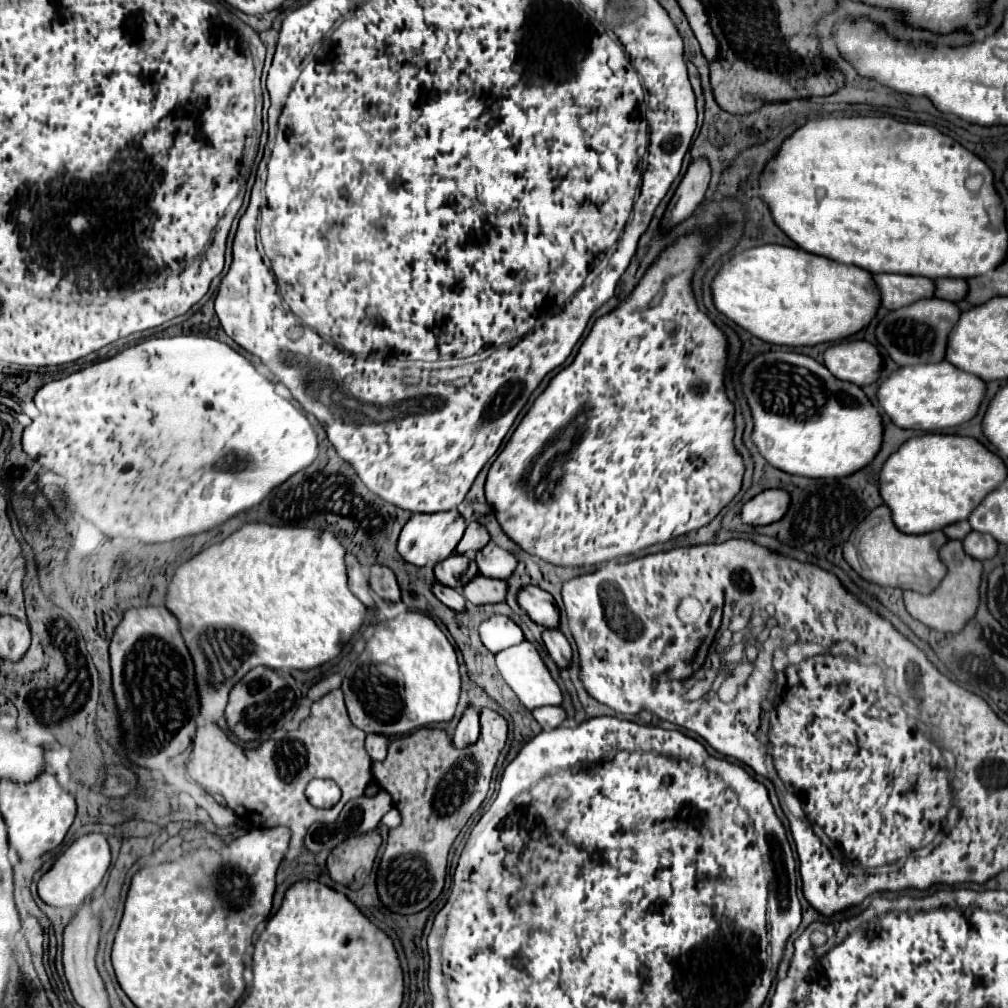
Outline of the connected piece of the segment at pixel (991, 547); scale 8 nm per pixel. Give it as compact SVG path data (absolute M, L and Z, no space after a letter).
M977 531L969 533L965 539L963 539L963 545L965 545L965 551L971 555L971 557L977 557L981 561L985 559L993 559L999 551L999 543L991 537L991 535L979 535Z

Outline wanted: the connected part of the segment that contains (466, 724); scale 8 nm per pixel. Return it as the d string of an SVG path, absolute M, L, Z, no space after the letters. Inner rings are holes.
M467 707L459 719L459 725L453 733L453 743L457 747L467 747L475 743L479 737L479 711L475 707Z

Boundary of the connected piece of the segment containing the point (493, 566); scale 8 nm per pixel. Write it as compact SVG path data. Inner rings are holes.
M493 541L487 543L481 551L477 551L475 561L479 565L479 571L483 577L493 577L493 579L509 579L511 573L515 571L515 555L501 549Z

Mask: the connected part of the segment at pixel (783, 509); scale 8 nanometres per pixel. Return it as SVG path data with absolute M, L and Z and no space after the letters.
M767 489L753 497L741 509L743 523L751 525L767 525L779 521L783 513L787 513L787 505L791 505L791 497L783 489Z

